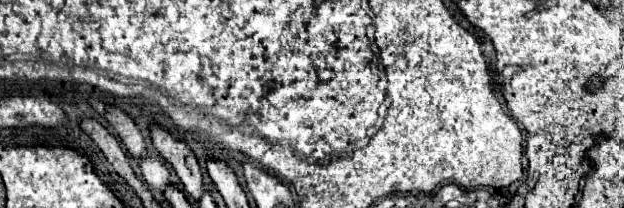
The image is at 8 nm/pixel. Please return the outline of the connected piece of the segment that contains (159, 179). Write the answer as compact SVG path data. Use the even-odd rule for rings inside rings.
M144 155L144 157L140 159L140 169L142 169L144 181L146 181L150 187L154 187L154 189L164 191L164 187L170 183L170 181L168 181L170 173L168 173L166 165L164 165L158 157L154 157L154 155Z

